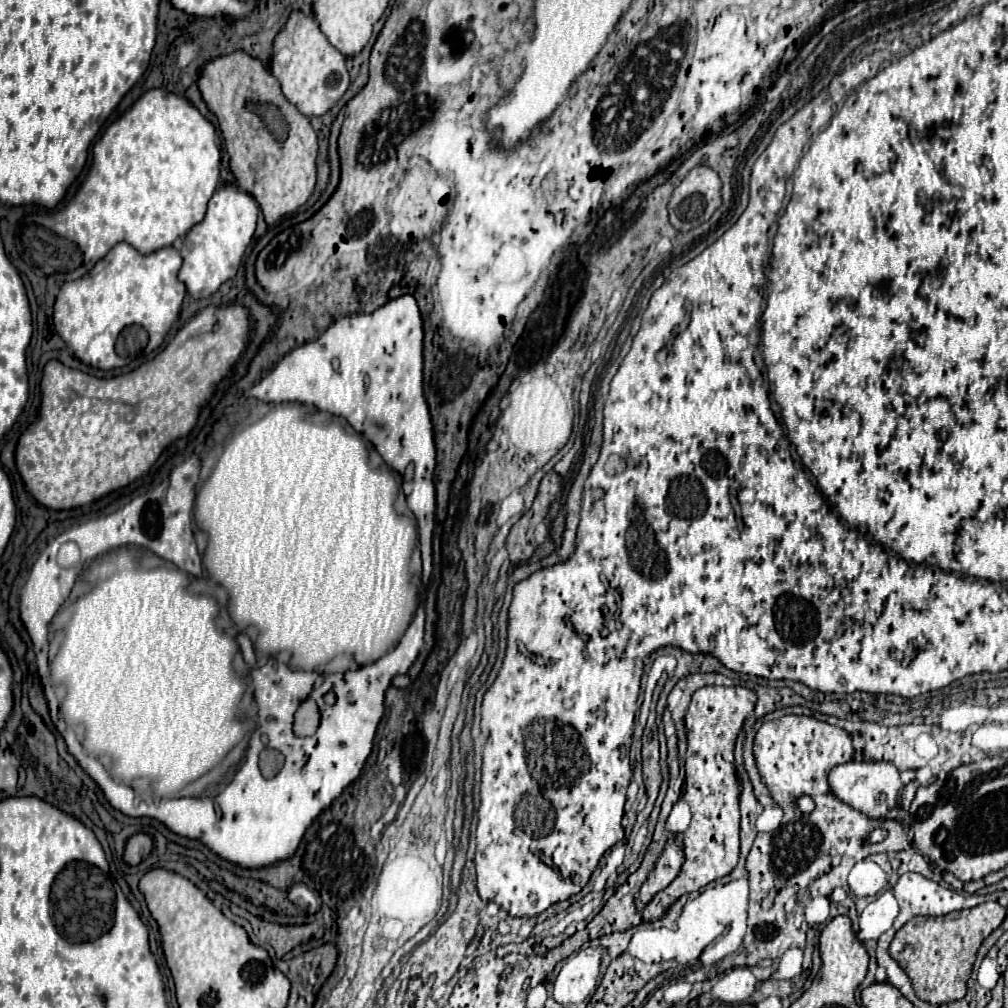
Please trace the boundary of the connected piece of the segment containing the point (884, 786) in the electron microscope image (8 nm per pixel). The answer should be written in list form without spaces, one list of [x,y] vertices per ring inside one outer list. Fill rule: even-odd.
[[[847,761],[841,765],[835,765],[829,771],[829,787],[837,799],[847,803],[849,807],[857,809],[859,813],[871,817],[871,819],[885,819],[885,815],[895,807],[897,797],[903,789],[899,769],[893,763],[865,763],[865,761]],[[879,793],[885,793],[885,803],[879,805],[875,797]]]

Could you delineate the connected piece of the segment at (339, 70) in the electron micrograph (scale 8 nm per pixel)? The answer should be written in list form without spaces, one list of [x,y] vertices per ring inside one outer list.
[[[293,11],[285,27],[277,33],[269,67],[281,83],[283,95],[307,117],[327,113],[349,87],[345,57],[321,33],[319,23],[303,11]]]

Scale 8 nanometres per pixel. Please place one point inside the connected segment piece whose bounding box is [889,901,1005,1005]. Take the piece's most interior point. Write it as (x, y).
(937, 953)

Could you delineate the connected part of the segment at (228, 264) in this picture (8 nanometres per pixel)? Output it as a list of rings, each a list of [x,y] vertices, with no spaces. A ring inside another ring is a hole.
[[[223,185],[213,193],[205,219],[191,227],[181,247],[183,267],[179,271],[179,279],[185,283],[193,299],[205,299],[213,295],[221,283],[237,273],[241,257],[255,233],[257,215],[259,207],[255,199],[237,185]]]

